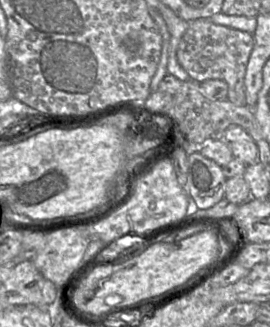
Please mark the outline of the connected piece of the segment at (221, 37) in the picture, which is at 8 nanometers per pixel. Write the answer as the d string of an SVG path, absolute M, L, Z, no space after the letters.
M196 19L189 22L177 48L177 60L190 79L201 83L208 79L221 79L228 85L227 100L236 106L246 105L245 74L254 46L253 34L211 22Z

